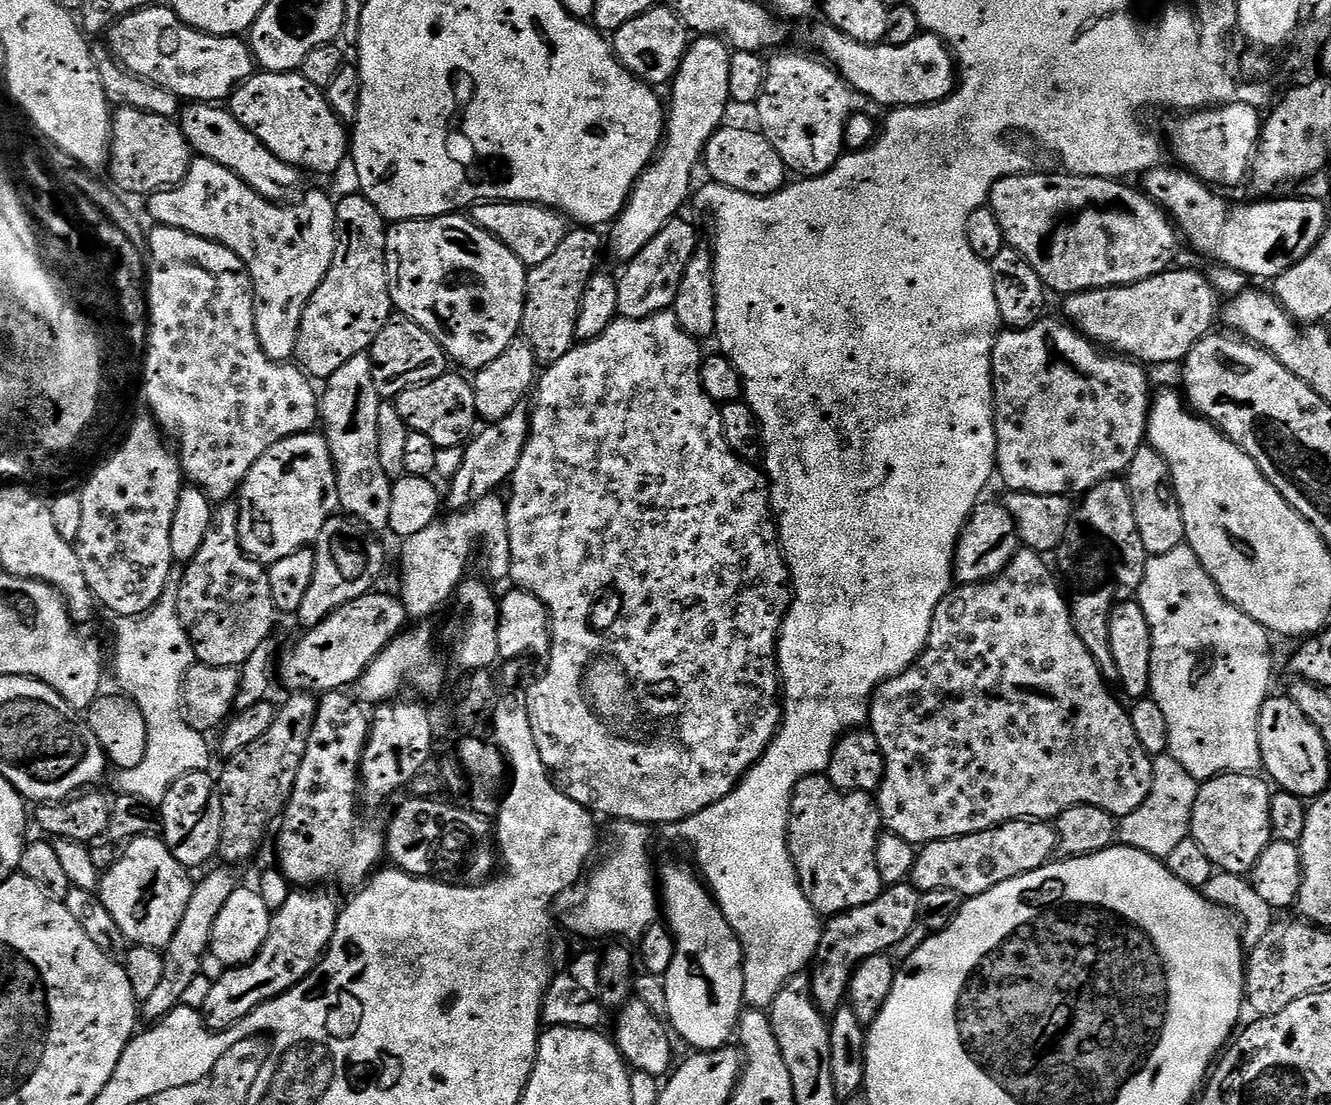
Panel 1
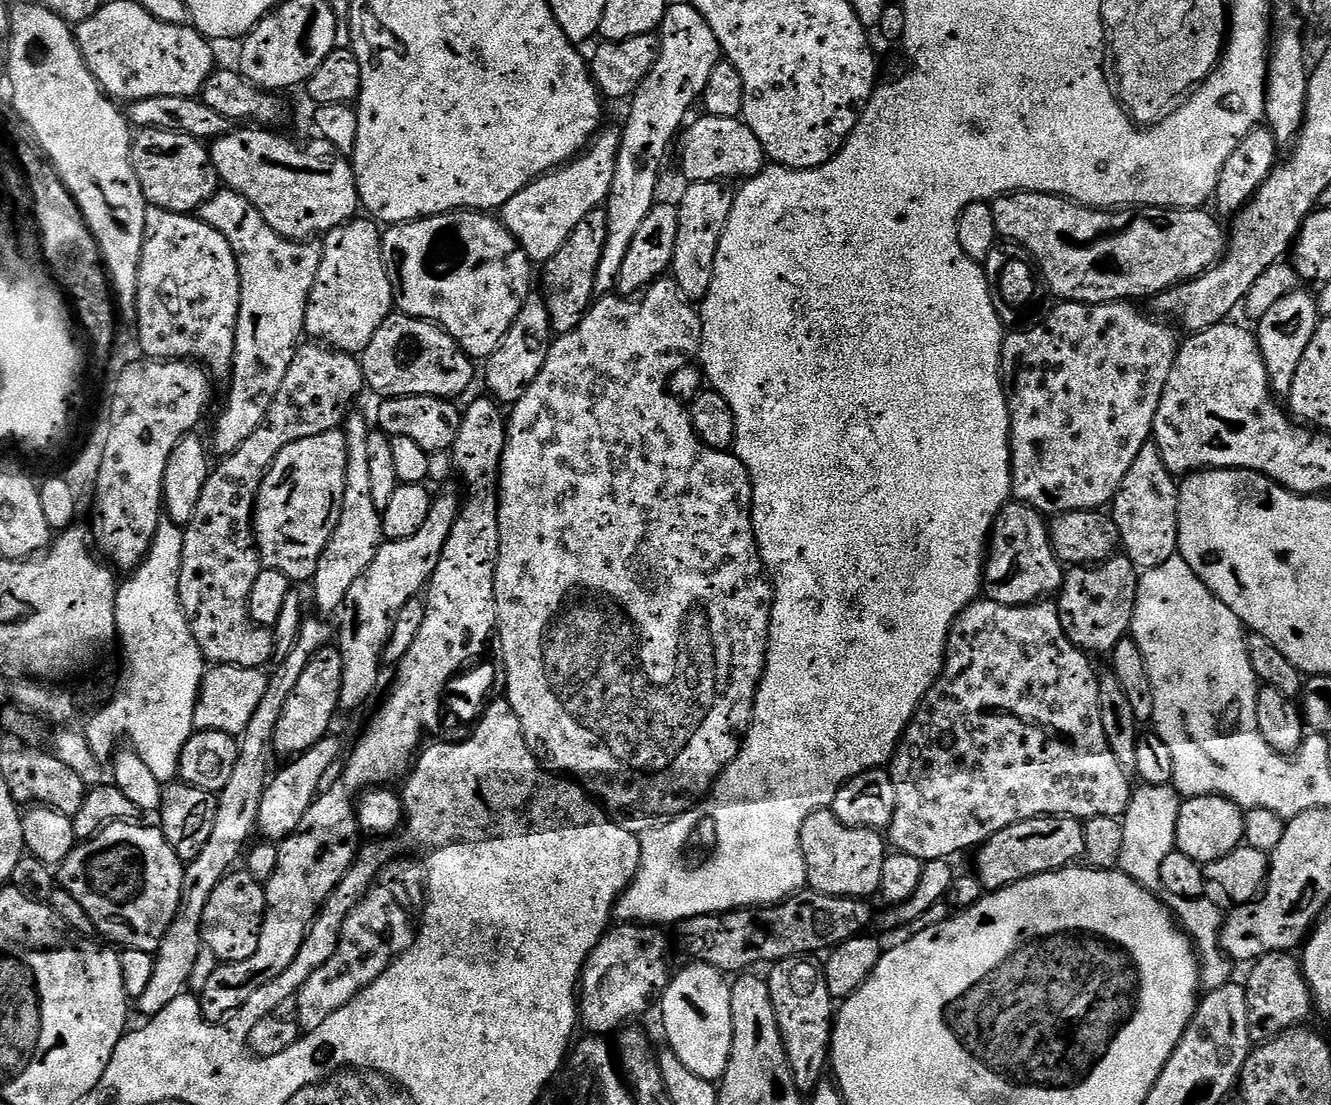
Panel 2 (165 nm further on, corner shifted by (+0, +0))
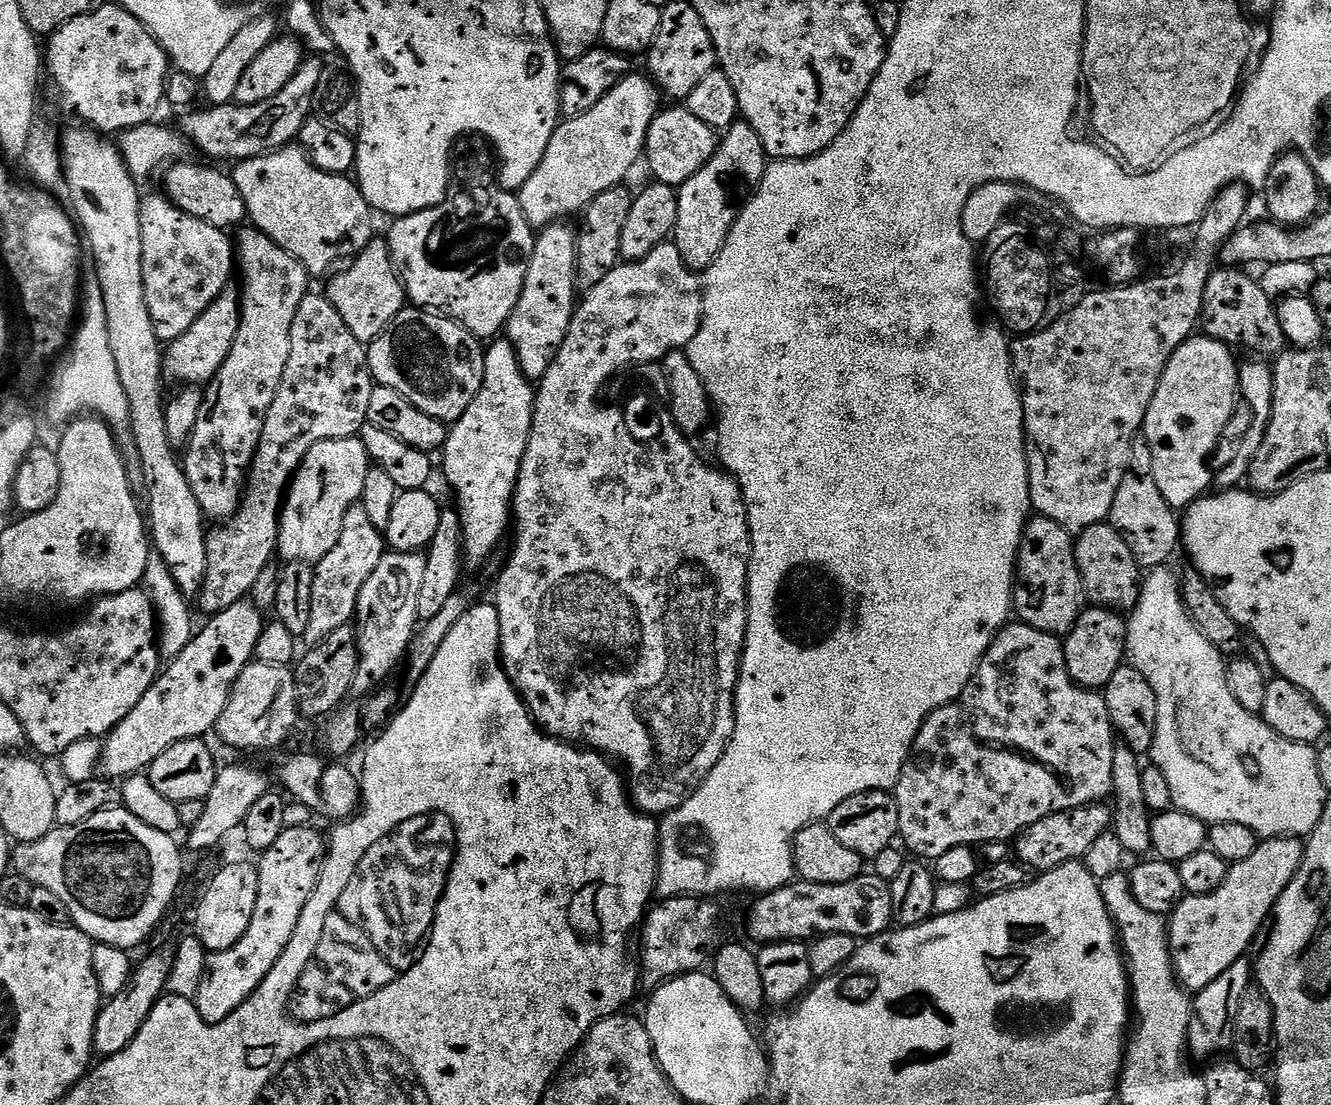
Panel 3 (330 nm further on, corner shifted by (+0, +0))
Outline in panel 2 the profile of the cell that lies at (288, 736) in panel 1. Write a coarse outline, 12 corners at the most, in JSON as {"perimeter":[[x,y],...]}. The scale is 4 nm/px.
{"perimeter":[[336,646],[306,662],[272,751],[295,758],[329,735],[340,708]]}

